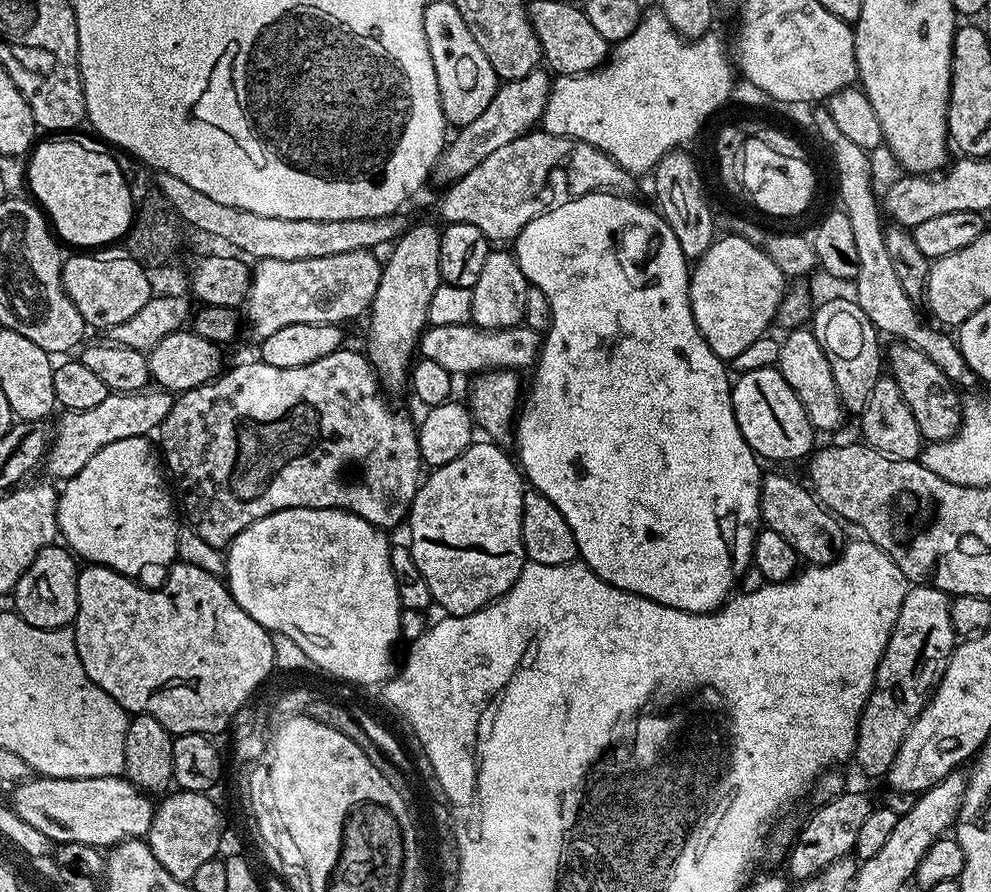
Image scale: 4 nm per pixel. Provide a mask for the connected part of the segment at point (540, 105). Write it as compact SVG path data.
M537 70L526 74L526 78L509 80L501 83L496 89L494 98L490 98L490 106L474 122L459 129L456 137L447 141L446 147L440 154L434 169L435 179L455 182L469 174L484 158L501 149L508 142L522 136L529 130L535 129L541 123L548 95L552 89L553 77L547 71Z

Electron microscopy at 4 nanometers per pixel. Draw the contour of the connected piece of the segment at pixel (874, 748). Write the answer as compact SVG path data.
M917 584L909 587L906 598L902 598L898 622L894 622L890 642L886 642L886 650L878 662L876 687L868 695L868 701L860 715L860 725L856 735L854 764L857 764L868 776L887 777L890 766L902 746L904 736L910 730L913 722L922 714L929 696L935 689L936 681L946 670L948 660L952 656L952 650L958 643L956 631L952 629L950 622L951 605L951 599L946 593L937 588L932 588L928 584Z

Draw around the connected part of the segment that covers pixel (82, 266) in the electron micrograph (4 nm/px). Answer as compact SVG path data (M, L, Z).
M100 254L69 255L64 261L62 282L70 302L78 306L78 314L82 314L85 325L89 329L107 330L119 323L133 318L142 306L154 295L152 284L148 281L149 269L139 264L135 258L127 254L121 256L96 256Z

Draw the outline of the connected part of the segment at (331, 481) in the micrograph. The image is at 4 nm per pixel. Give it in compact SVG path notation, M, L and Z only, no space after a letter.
M341 346L334 354L326 354L326 358L318 358L318 362L310 362L306 366L294 366L290 370L282 370L278 366L259 362L240 364L237 368L232 368L229 372L228 370L229 368L208 384L198 385L196 389L179 393L173 399L170 414L166 414L158 429L158 437L160 436L158 448L162 453L163 463L174 481L183 515L184 512L188 515L187 523L195 532L202 534L202 538L206 538L210 546L221 550L227 549L233 538L242 534L246 526L258 522L258 518L266 518L278 510L291 508L341 508L358 514L358 518L366 518L366 522L385 530L393 530L392 528L398 527L399 524L401 527L407 521L416 492L422 483L422 471L420 472L422 461L416 437L418 428L414 420L412 424L410 417L403 416L402 413L395 412L390 405L384 404L384 396L380 393L382 391L380 377L372 369L372 363L363 351L351 352L348 346Z

